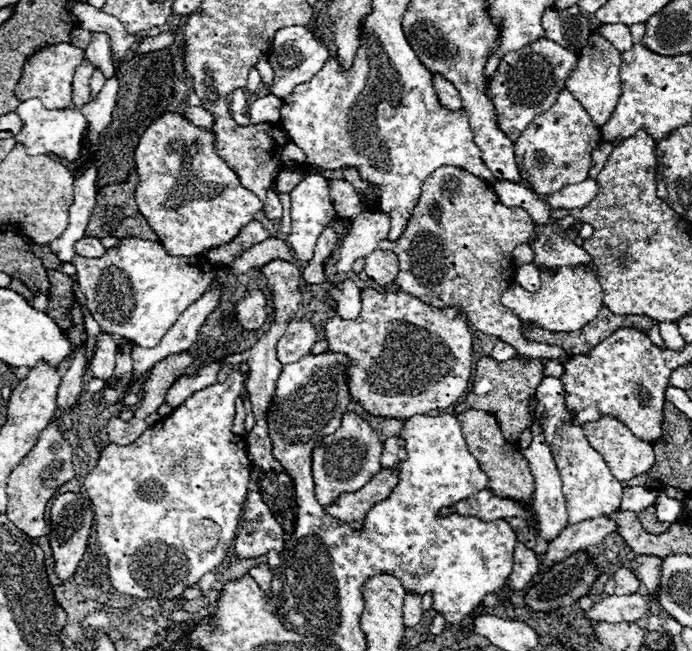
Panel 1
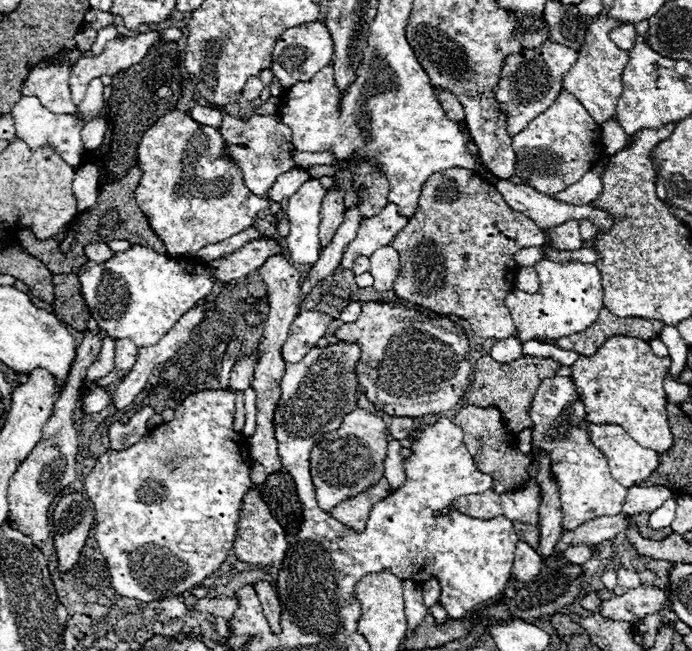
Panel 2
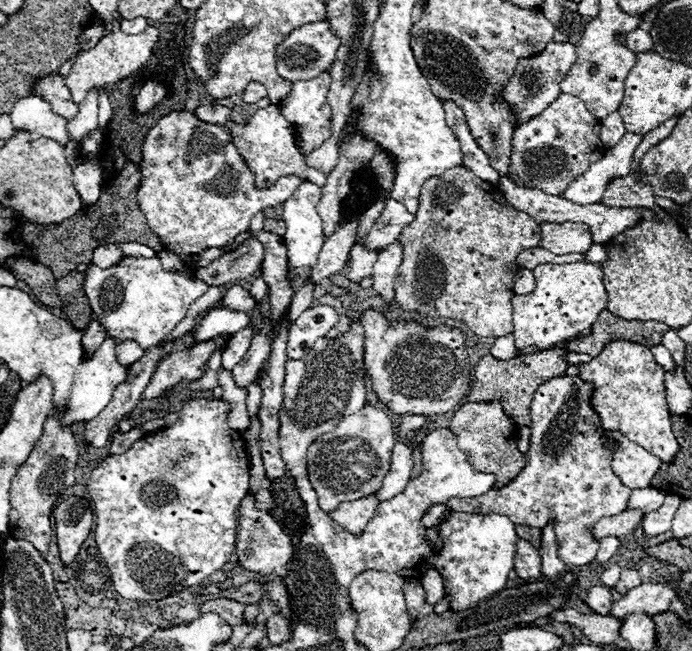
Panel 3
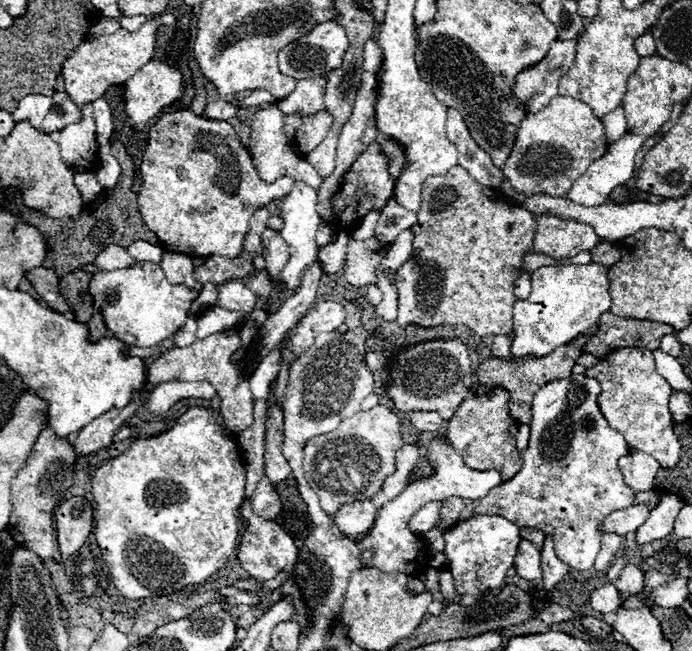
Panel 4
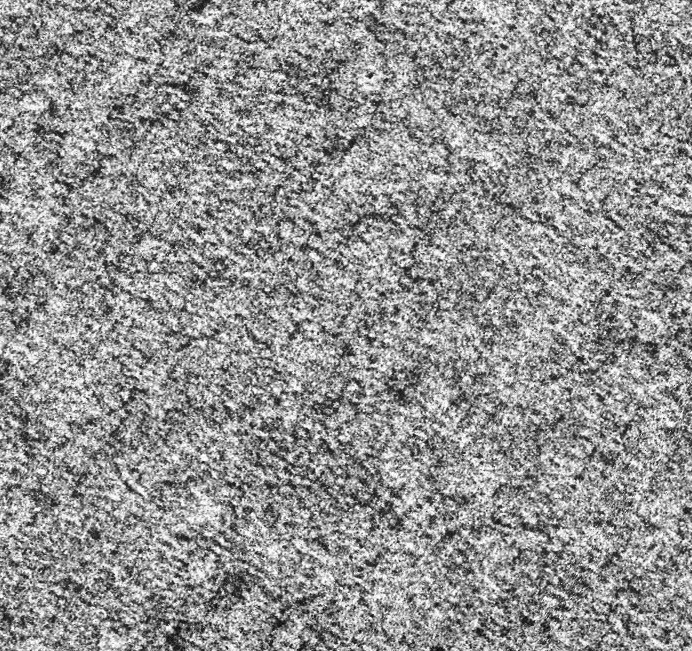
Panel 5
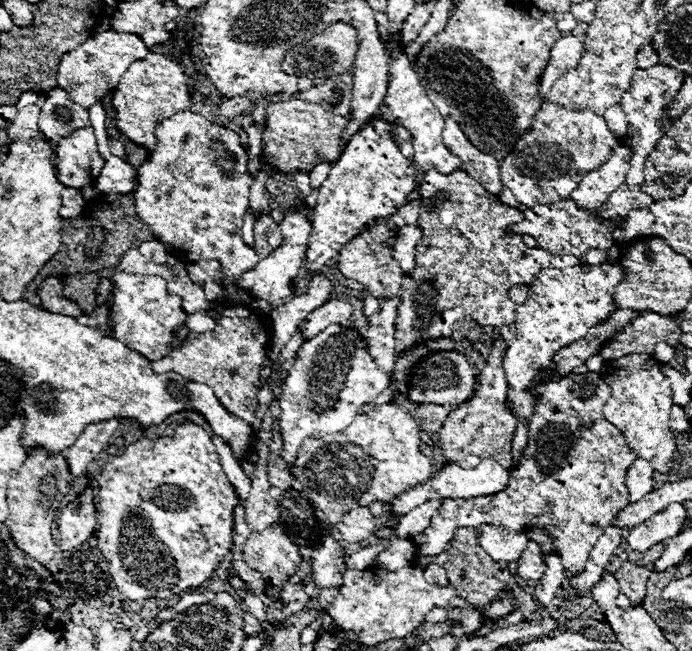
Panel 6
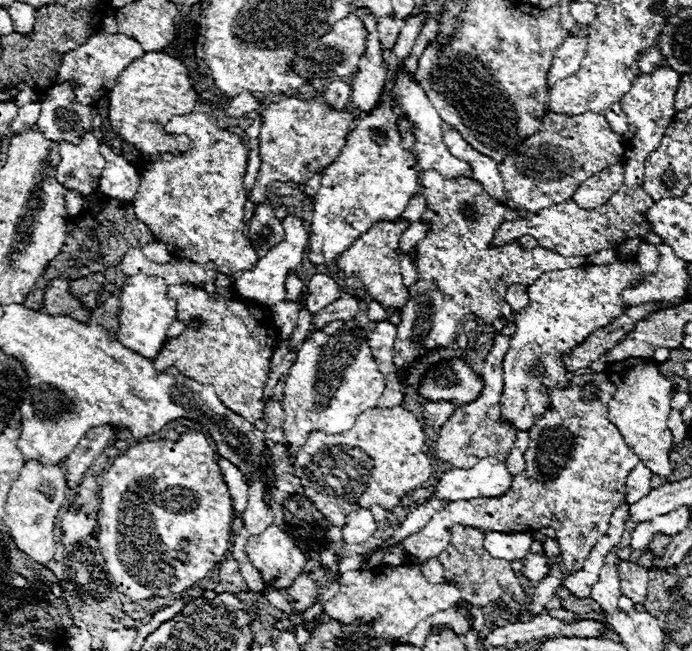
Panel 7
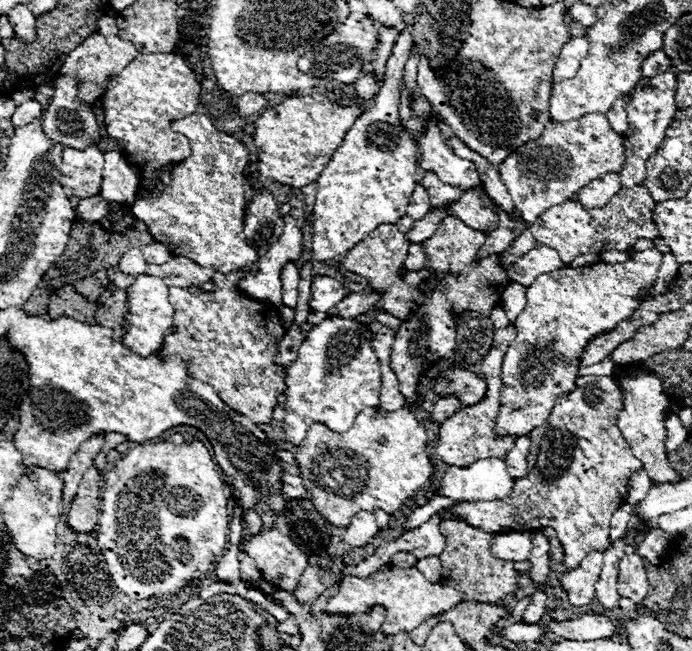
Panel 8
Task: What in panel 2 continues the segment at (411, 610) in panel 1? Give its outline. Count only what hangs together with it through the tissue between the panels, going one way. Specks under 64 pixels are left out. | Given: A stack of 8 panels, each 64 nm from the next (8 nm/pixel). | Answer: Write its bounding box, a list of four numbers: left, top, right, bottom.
[404,582,428,630]

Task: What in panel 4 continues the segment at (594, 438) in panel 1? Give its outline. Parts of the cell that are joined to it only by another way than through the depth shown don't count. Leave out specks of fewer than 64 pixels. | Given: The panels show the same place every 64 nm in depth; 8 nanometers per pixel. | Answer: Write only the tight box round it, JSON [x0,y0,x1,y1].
[618,446,660,492]

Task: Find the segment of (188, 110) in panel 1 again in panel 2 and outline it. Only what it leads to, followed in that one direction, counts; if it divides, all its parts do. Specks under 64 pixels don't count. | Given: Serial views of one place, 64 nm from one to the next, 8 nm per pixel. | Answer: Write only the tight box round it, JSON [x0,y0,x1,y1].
[190,106,222,128]

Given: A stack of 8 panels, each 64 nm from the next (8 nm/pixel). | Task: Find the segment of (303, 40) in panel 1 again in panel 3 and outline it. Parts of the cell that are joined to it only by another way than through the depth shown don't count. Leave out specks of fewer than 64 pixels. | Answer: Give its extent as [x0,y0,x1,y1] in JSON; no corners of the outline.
[276,20,340,82]

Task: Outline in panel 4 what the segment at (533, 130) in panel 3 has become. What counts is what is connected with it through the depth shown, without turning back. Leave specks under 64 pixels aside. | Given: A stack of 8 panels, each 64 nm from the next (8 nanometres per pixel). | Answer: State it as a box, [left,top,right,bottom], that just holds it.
[502,94,606,196]

